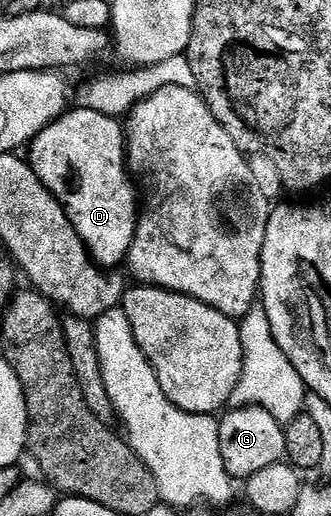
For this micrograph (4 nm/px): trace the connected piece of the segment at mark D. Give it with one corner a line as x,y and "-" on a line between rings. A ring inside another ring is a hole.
70,109
33,137
27,161
65,207
94,262
102,268
120,267
117,265
128,259
135,240
139,213
139,194
127,165
122,123
94,110

